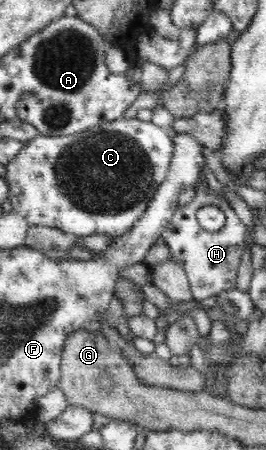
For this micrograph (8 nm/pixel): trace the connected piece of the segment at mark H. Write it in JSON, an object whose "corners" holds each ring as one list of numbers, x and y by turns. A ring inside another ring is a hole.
{"corners":[[197,192,190,203,180,205,173,213,162,237,169,247,172,259,182,265,183,270,187,273,191,293,195,300,203,300,203,298,209,298,224,290,235,289,239,262,245,249,246,231,245,224,237,217,229,202,206,192],[207,204,217,206,226,216,226,223,217,232,203,229,195,217,197,210]]}

